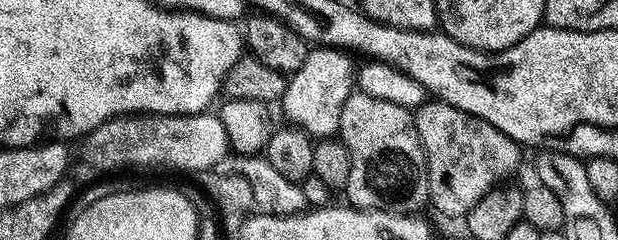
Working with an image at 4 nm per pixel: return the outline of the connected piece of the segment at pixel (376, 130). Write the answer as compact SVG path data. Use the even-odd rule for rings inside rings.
M357 90L351 91L350 97L344 102L344 110L340 110L338 136L348 150L348 158L352 158L352 170L348 170L344 195L350 199L347 201L353 207L418 214L423 211L422 207L430 204L426 152L418 137L411 109L396 106L396 102L384 102L384 98L372 98Z

